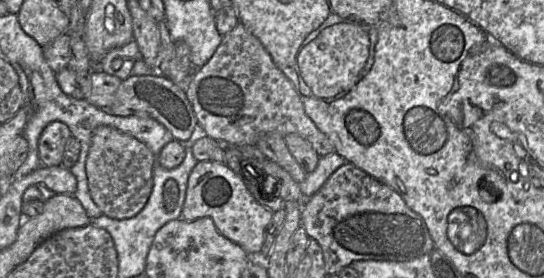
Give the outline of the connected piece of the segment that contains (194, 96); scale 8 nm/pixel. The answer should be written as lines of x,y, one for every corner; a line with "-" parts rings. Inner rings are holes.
241,22
229,33
223,35
211,59
193,75
186,94
192,104
197,123
202,126
207,136
225,146
254,146
261,136
269,132
278,133
283,137
296,133
308,140
319,156
336,152
330,139
306,114
304,104
291,81
276,66
260,40

